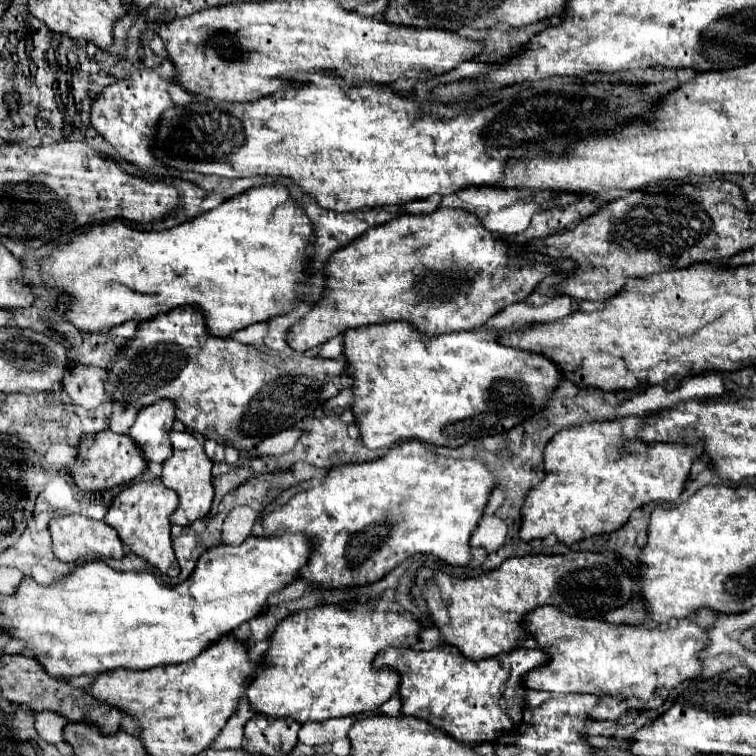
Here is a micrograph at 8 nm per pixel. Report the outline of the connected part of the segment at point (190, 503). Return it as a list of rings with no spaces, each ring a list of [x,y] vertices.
[[[170,432],[170,442],[172,442],[172,458],[164,462],[162,470],[162,482],[166,488],[174,490],[178,494],[178,508],[170,516],[172,524],[188,526],[190,522],[204,518],[210,514],[212,508],[212,498],[214,498],[214,486],[212,486],[212,462],[206,458],[202,444],[194,438],[190,432]]]

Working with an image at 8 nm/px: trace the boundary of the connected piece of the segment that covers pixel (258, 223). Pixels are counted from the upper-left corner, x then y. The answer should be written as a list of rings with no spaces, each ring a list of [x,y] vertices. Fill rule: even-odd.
[[[268,184],[250,188],[194,220],[160,232],[140,232],[120,222],[90,226],[68,244],[62,244],[52,254],[40,258],[40,274],[46,288],[70,296],[64,318],[80,332],[98,334],[128,320],[150,320],[176,306],[194,306],[204,314],[208,332],[226,338],[240,328],[296,308],[298,282],[304,282],[308,276],[306,266],[310,260],[304,256],[304,250],[310,240],[312,230],[308,216],[302,214],[282,184]]]

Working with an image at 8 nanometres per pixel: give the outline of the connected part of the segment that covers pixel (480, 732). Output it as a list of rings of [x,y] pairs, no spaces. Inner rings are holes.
[[[438,646],[434,650],[386,648],[374,658],[374,668],[390,668],[400,676],[402,714],[420,718],[434,728],[450,734],[458,742],[492,742],[512,730],[522,720],[522,676],[546,662],[538,648],[516,648],[486,660],[464,660],[454,648]]]

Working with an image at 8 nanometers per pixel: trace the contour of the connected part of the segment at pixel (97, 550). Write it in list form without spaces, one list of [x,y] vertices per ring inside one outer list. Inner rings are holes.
[[[72,514],[72,516],[50,520],[48,530],[52,534],[52,552],[62,562],[76,562],[76,560],[90,560],[90,558],[120,560],[124,556],[124,544],[120,542],[114,528],[110,528],[104,520],[92,520],[80,514]]]

